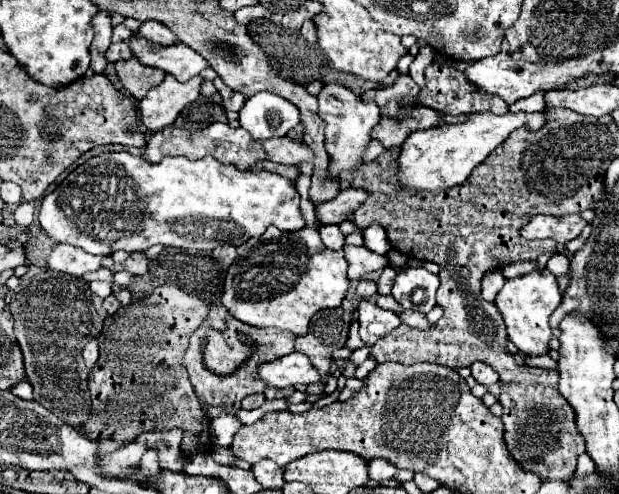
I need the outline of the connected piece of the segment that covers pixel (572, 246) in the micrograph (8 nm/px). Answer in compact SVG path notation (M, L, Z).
M588 224L583 231L581 232L581 234L579 236L577 236L576 238L574 238L573 240L571 240L569 243L567 243L565 245L565 247L567 247L567 250L569 252L576 252L579 249L581 249L583 247L583 245L585 244L586 240L588 239L589 235L591 234L591 225Z

